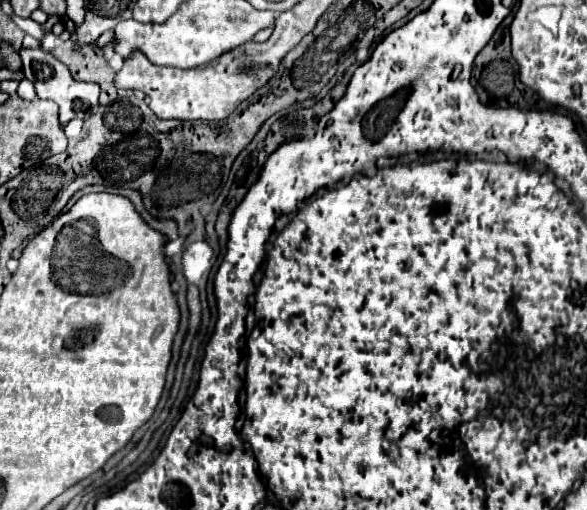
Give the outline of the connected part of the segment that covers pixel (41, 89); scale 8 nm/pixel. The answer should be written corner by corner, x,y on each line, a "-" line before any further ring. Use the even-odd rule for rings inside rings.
21,49
21,61
23,61
23,71
25,79
29,79
35,85
37,97
39,99
51,99
59,105
59,121
67,123
75,117
85,117
91,115
99,107
99,85
97,83
81,83
75,81
69,73
69,69
57,61
51,53
43,49

